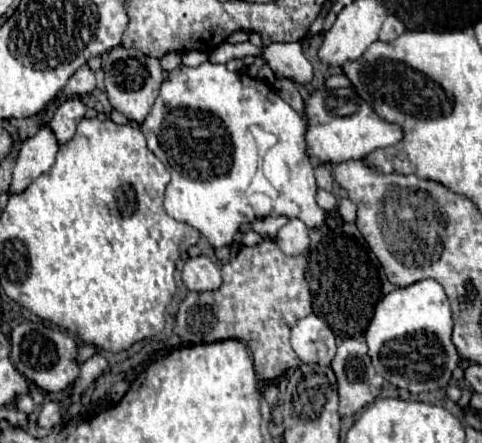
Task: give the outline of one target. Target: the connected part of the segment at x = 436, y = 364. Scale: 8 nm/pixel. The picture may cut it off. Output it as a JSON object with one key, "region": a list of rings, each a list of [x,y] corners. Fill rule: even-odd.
{"region":[[[421,280],[387,294],[375,308],[367,328],[373,368],[391,384],[411,394],[447,388],[460,357],[451,342],[451,304],[435,280]]]}

